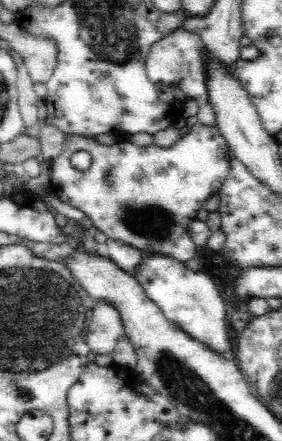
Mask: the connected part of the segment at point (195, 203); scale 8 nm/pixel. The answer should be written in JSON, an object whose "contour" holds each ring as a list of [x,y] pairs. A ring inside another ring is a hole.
{"contour":[[[197,122],[189,133],[178,137],[170,148],[157,144],[139,147],[129,141],[107,146],[79,135],[68,134],[64,150],[50,162],[50,192],[63,203],[69,203],[80,209],[91,219],[93,228],[101,230],[109,239],[117,239],[140,249],[141,251],[157,251],[181,262],[196,258],[197,246],[191,239],[187,227],[196,218],[197,211],[213,194],[217,194],[231,173],[231,153],[228,143],[221,136],[217,127]],[[77,151],[88,151],[91,164],[87,171],[78,171],[69,159]]]}

